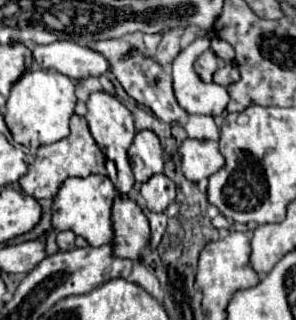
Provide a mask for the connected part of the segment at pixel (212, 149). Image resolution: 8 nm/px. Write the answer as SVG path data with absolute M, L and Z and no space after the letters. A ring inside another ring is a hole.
M185 139L179 147L179 155L181 155L181 163L183 163L183 167L181 167L183 175L195 183L205 177L211 177L225 163L223 155L219 153L217 141Z

